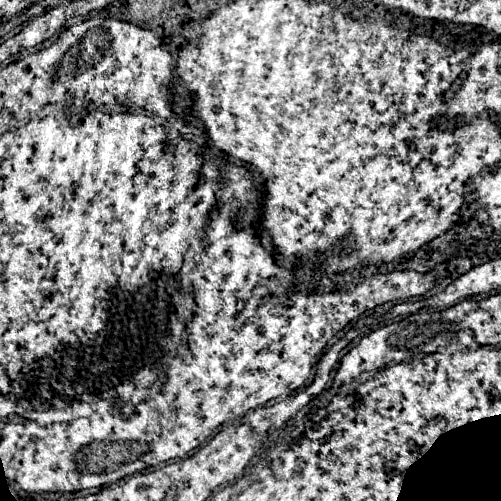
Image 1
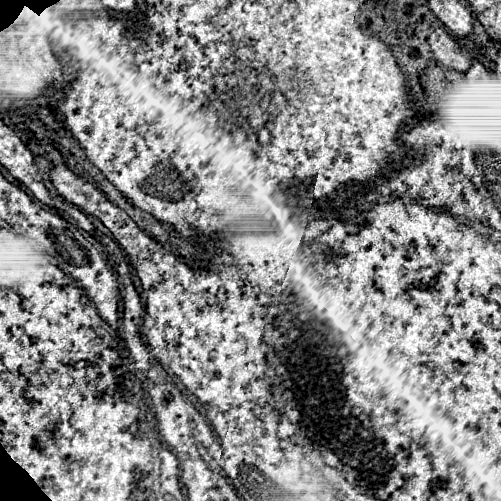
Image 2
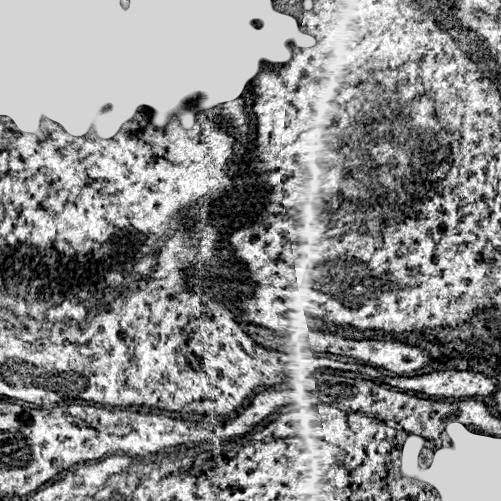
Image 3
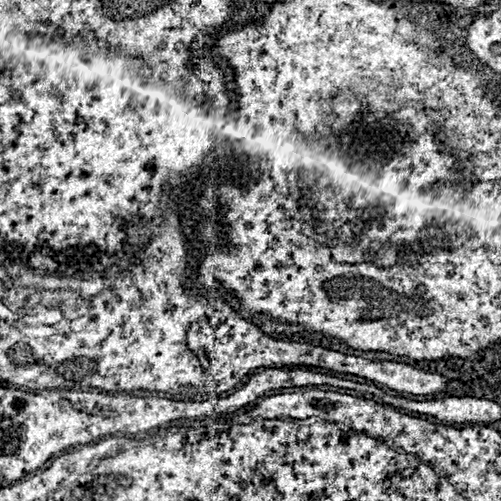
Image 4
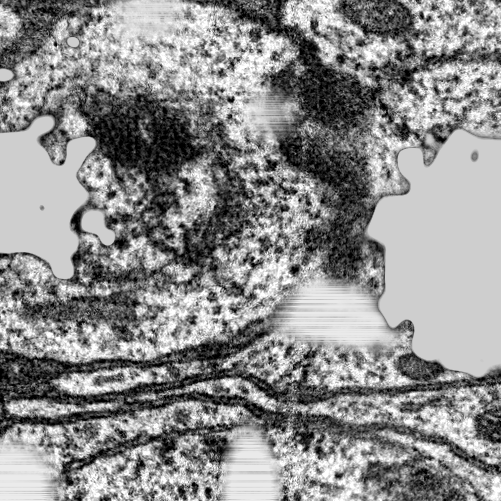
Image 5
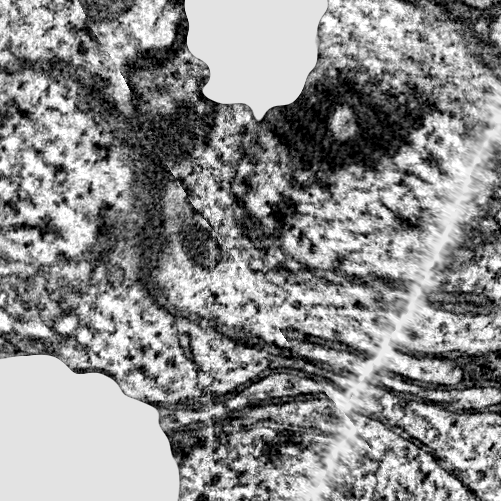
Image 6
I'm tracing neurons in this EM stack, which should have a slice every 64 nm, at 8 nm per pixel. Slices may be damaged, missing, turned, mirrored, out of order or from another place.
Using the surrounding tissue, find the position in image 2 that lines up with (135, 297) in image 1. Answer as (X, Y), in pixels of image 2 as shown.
(323, 343)

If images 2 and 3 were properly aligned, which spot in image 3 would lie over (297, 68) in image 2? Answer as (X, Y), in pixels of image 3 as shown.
(378, 94)

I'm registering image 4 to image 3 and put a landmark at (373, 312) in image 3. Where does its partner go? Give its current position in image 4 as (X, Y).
(380, 328)

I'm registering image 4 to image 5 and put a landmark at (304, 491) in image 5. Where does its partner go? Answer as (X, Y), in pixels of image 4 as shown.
(194, 493)

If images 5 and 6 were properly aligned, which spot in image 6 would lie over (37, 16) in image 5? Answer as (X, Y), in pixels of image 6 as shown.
(462, 26)

